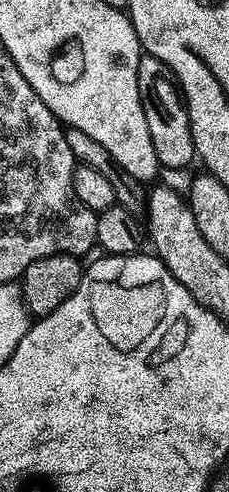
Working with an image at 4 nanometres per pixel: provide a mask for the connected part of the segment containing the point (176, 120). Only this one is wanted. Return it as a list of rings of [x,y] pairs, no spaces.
[[[143,54],[138,63],[138,84],[140,101],[144,105],[144,117],[148,121],[148,133],[152,133],[152,149],[156,149],[159,164],[163,168],[186,167],[190,162],[195,162],[190,115],[170,68],[156,57]]]

